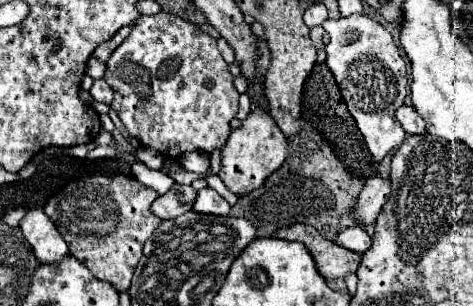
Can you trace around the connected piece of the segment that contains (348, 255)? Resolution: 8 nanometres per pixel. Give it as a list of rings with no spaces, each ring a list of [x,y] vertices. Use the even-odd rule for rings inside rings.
[[[291,225],[287,229],[279,229],[279,239],[287,241],[301,241],[311,249],[315,263],[319,265],[319,273],[325,279],[345,279],[349,273],[357,273],[361,255],[343,249],[341,245],[327,241],[319,235],[319,231],[311,225]]]

